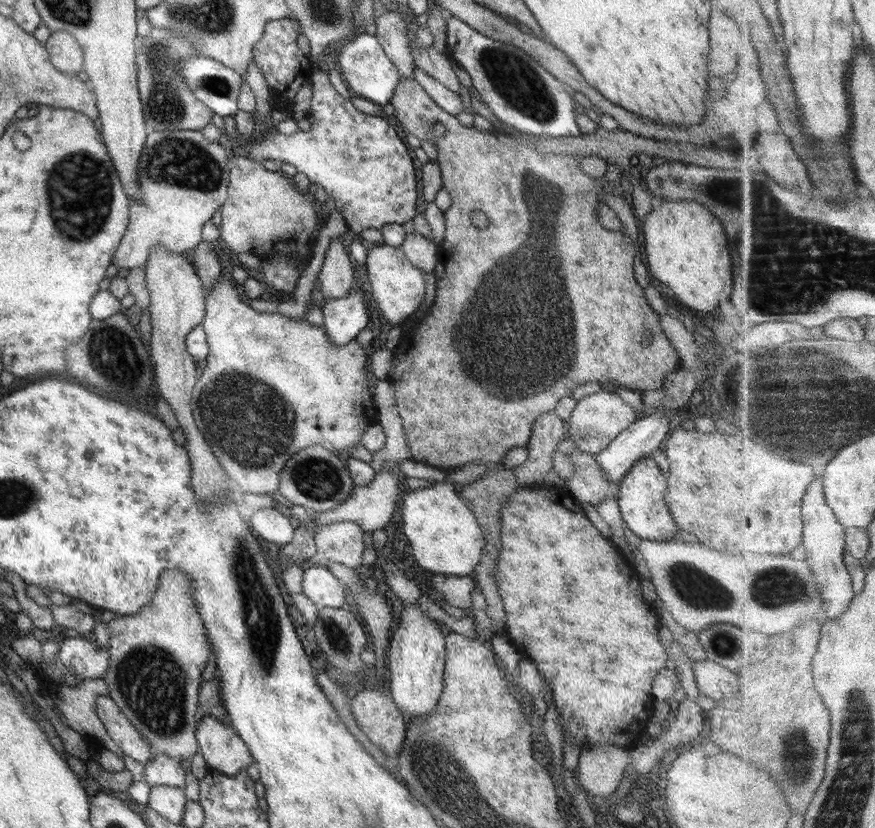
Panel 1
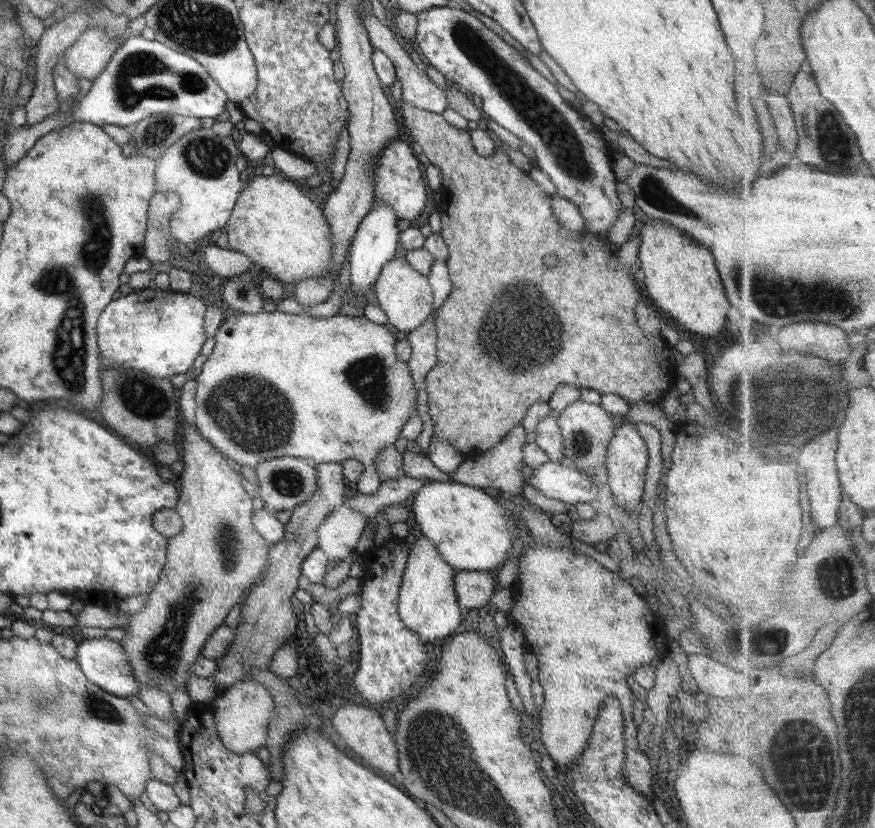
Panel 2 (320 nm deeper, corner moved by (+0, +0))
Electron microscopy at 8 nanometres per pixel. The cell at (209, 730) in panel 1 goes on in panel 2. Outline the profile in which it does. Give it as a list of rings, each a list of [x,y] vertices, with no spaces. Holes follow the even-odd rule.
[[[247,680],[229,685],[219,697],[211,703],[215,734],[221,744],[232,753],[251,753],[267,741],[267,726],[273,713],[273,698],[269,691],[257,681]]]

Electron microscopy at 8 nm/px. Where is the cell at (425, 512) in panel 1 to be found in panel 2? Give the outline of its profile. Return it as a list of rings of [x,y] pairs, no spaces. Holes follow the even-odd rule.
[[[430,481],[415,493],[410,512],[410,525],[414,533],[427,537],[436,546],[440,557],[455,571],[495,572],[504,564],[506,556],[514,543],[510,534],[508,512],[497,504],[493,497],[487,496],[479,487],[459,484],[455,481]]]

